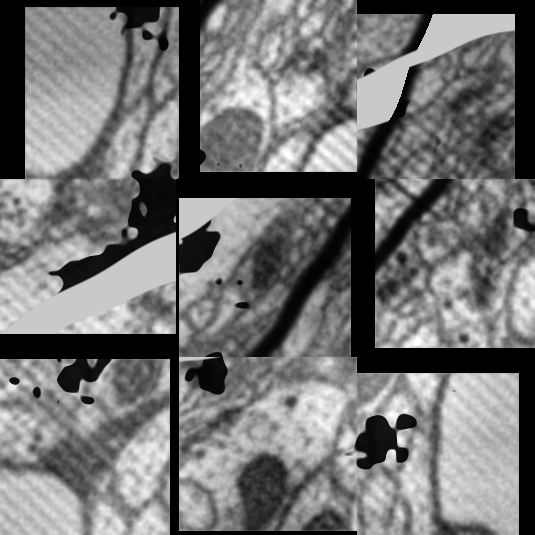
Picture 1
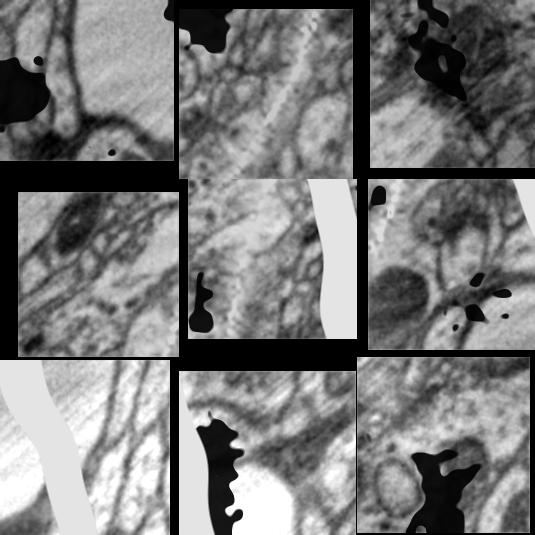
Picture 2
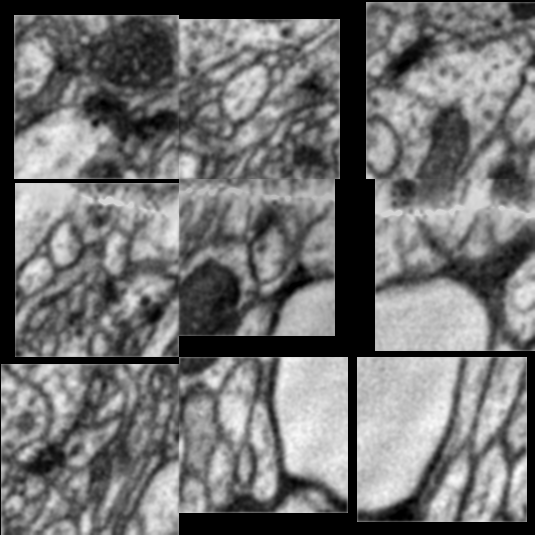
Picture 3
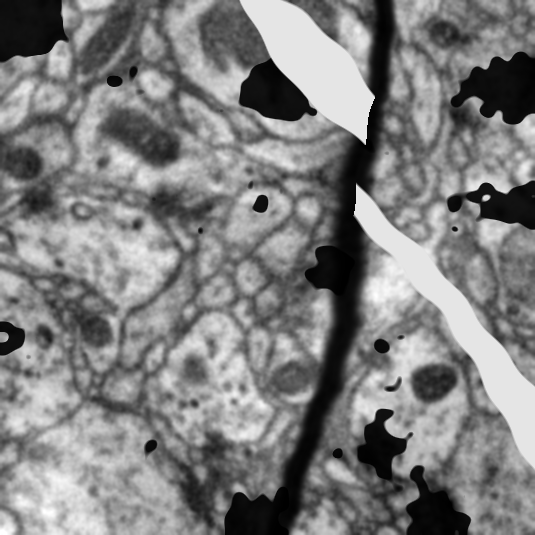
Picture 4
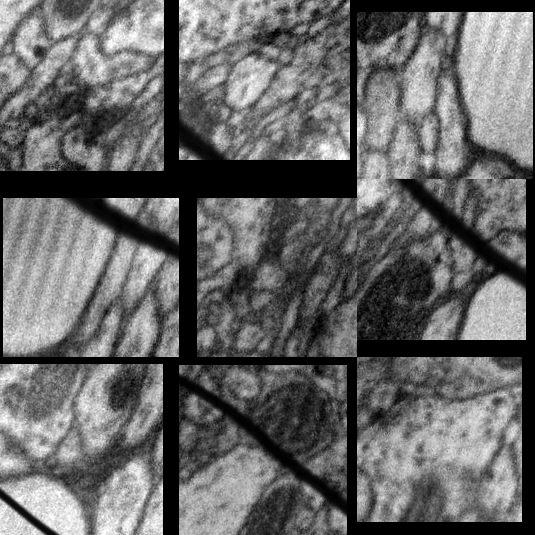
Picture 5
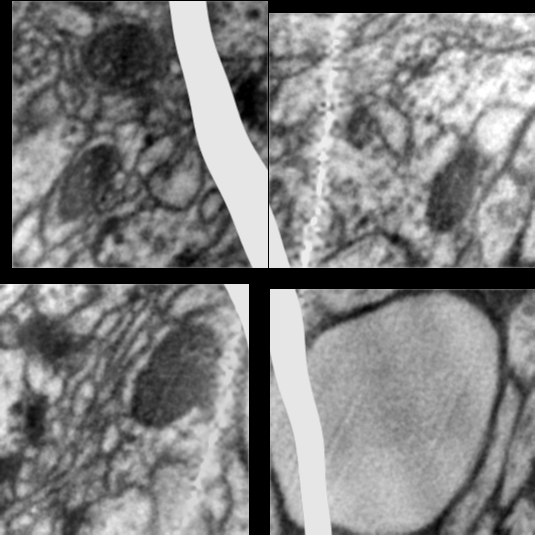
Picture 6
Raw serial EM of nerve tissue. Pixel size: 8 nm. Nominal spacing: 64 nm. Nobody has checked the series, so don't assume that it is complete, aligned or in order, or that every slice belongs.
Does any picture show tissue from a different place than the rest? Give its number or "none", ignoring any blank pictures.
4

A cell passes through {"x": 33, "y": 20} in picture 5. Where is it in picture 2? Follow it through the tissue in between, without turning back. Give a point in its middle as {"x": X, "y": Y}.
{"x": 35, "y": 271}

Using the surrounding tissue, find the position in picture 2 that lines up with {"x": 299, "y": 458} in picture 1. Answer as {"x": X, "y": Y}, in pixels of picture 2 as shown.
{"x": 499, "y": 435}

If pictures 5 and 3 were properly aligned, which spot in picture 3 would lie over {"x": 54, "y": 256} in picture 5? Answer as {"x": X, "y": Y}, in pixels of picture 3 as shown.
{"x": 394, "y": 425}

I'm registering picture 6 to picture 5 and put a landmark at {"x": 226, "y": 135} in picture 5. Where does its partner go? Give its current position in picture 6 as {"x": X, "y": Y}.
{"x": 275, "y": 147}

